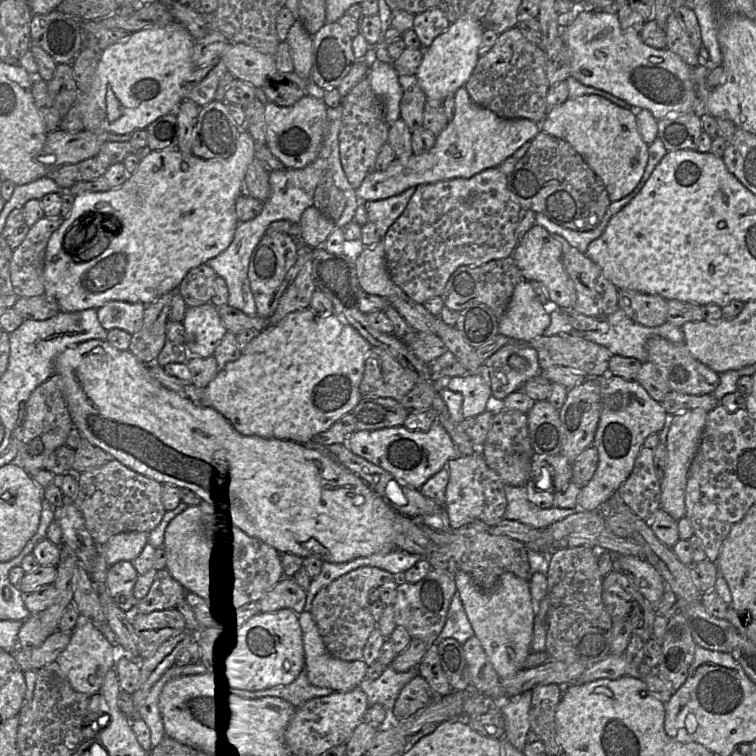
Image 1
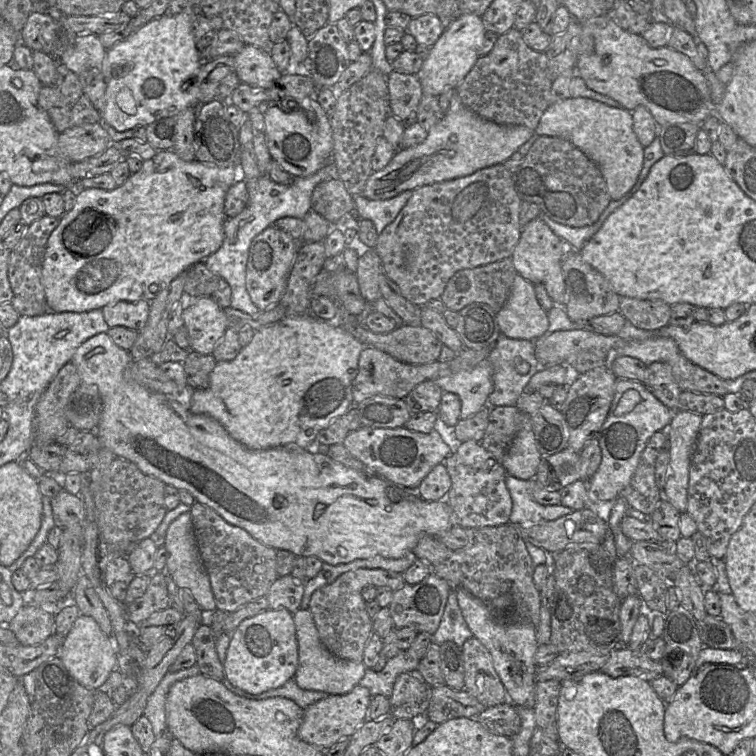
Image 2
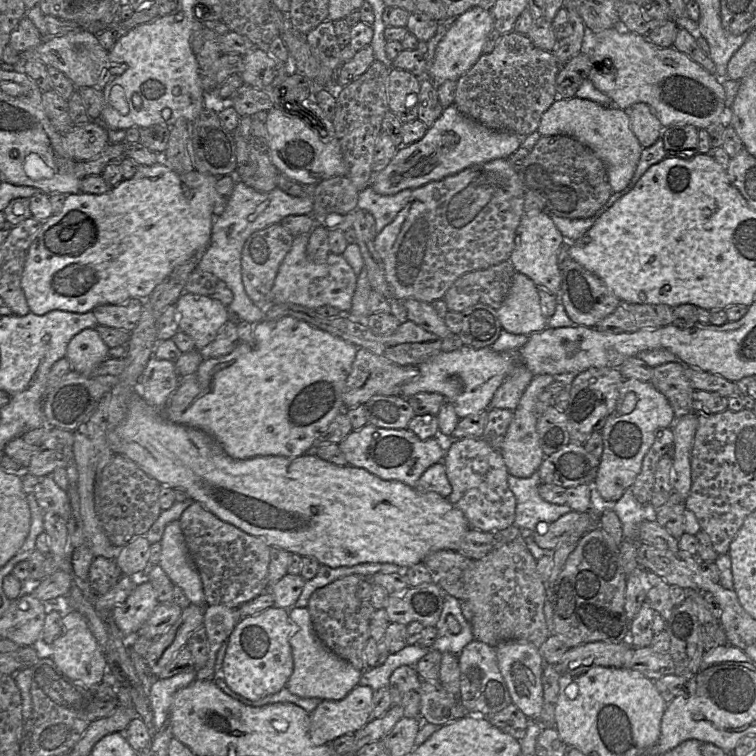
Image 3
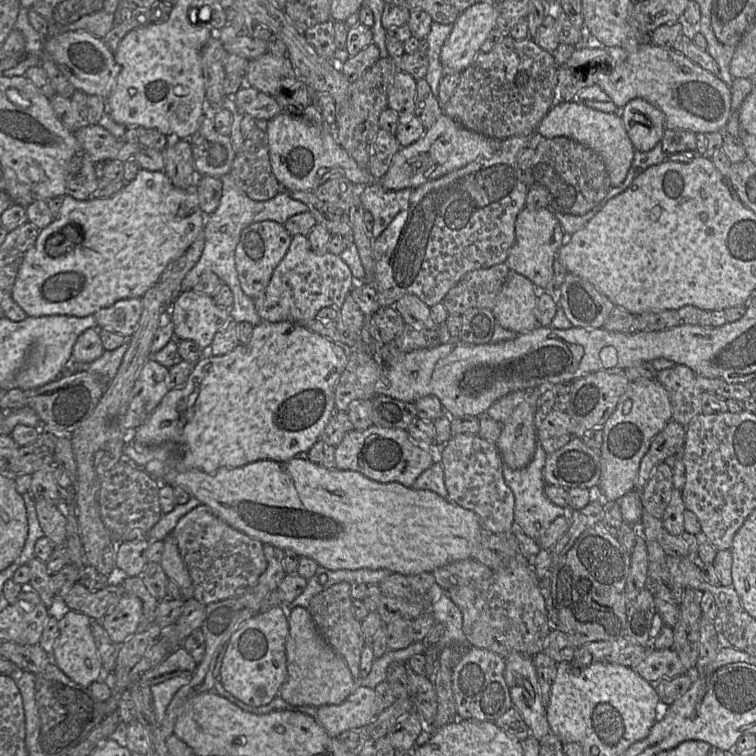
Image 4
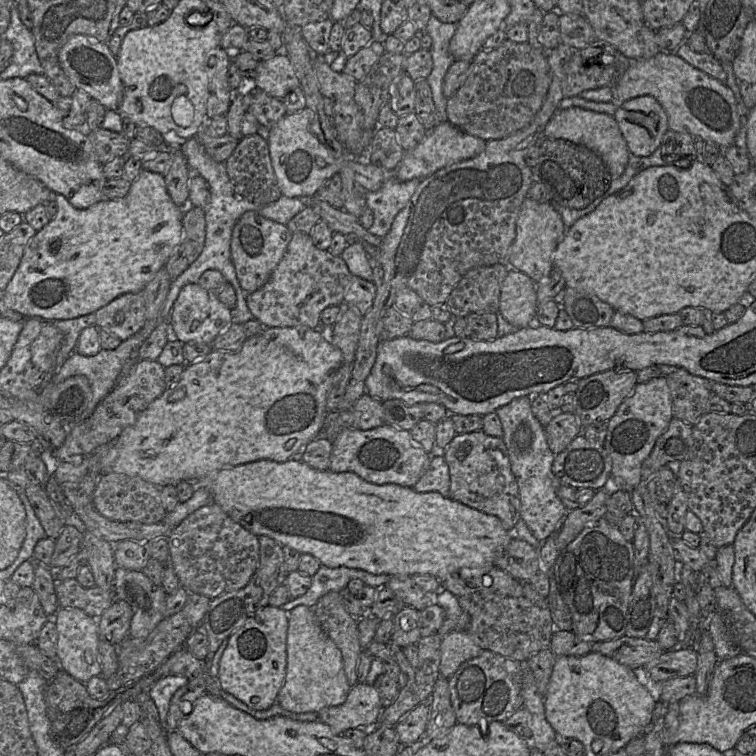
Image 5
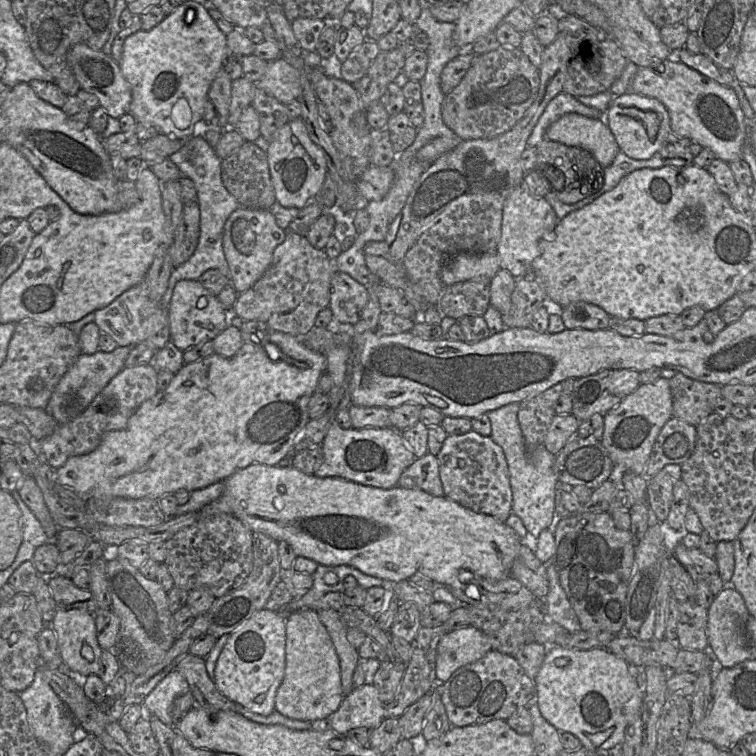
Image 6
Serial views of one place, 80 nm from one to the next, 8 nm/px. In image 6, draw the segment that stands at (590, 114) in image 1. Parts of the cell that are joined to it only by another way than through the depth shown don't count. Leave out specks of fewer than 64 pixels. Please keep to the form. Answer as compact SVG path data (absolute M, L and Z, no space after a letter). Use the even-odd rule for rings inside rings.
M568 113L550 125L546 138L567 146L590 152L597 162L606 168L620 151L609 129L599 119L588 118L577 113Z

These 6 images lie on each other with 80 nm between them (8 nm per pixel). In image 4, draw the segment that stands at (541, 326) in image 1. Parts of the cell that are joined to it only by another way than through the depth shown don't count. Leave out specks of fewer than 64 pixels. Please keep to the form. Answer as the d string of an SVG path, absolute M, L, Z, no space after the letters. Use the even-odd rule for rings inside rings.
M510 270L492 309L497 322L517 333L534 329L538 326L535 316L538 292L527 277Z

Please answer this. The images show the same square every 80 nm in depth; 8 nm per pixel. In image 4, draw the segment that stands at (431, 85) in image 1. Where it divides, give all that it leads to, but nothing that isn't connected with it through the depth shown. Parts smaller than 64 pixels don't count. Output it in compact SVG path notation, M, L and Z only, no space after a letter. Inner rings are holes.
M476 3L459 15L441 49L440 59L445 74L462 73L472 64L478 53L481 52L481 46L496 28L498 15L498 5L489 3Z

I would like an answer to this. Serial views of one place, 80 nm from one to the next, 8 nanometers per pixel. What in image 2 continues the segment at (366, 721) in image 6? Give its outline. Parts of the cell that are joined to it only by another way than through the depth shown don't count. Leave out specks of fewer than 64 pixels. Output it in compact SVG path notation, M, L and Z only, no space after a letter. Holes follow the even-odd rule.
M356 685L344 695L328 695L304 709L298 729L298 736L320 749L328 748L342 738L350 738L356 729L366 720L371 694L366 687Z

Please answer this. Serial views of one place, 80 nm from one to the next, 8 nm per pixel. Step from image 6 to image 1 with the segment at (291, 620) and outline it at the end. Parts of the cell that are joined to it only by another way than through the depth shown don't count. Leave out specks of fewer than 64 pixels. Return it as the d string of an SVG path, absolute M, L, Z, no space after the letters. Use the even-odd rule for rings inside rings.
M310 611L298 614L309 682L334 692L347 692L366 677L368 665L363 660L344 661L329 653Z

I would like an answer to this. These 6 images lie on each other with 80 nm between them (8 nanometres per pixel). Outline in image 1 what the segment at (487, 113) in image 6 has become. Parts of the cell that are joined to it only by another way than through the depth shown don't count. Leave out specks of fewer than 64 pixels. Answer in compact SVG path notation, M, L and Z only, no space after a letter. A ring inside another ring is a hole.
M518 27L499 34L490 51L481 55L464 85L473 102L505 119L526 118L541 123L547 115L546 52L529 42Z

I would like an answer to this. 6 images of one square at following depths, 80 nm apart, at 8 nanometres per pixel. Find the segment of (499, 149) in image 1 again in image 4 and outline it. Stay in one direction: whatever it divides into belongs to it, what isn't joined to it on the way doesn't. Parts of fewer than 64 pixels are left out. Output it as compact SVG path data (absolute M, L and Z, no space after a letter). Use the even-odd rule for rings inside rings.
M444 113L413 144L395 154L386 174L378 180L385 190L415 189L476 160L490 158L499 149L500 141L468 130Z

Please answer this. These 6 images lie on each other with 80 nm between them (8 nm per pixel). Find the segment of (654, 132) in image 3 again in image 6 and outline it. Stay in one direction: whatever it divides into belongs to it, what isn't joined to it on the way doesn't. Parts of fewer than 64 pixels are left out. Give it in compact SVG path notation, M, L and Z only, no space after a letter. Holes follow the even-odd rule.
M634 93L614 97L607 110L607 126L619 149L635 160L648 160L659 152L666 137L672 133L670 116L657 99Z

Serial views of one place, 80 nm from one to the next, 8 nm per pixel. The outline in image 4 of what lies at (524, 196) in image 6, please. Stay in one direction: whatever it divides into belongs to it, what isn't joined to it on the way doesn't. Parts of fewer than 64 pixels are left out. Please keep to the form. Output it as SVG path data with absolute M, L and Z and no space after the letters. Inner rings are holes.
M524 207L515 222L515 240L506 259L506 264L513 270L527 277L538 291L549 291L553 278L553 262L557 252L566 241L560 222L549 208L529 209Z

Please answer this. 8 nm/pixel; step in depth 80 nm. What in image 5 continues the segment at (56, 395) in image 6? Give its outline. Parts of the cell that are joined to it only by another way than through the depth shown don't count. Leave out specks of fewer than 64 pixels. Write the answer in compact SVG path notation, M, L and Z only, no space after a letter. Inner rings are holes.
M137 333L121 342L113 350L101 349L94 356L83 356L75 351L57 370L51 382L57 384L76 375L85 376L90 383L92 399L86 409L86 418L99 402L114 388L121 370L134 349L139 349Z

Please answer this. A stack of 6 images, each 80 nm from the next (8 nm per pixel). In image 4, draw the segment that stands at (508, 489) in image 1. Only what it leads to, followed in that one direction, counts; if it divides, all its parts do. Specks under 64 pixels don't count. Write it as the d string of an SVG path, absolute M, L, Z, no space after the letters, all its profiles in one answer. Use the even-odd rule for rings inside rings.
M537 440L534 457L526 467L512 469L503 463L504 480L515 497L514 522L536 542L540 536L541 529L547 529L557 517L563 516L571 510L554 504L545 495L544 489L547 484L544 481L543 469L546 457L547 453Z

